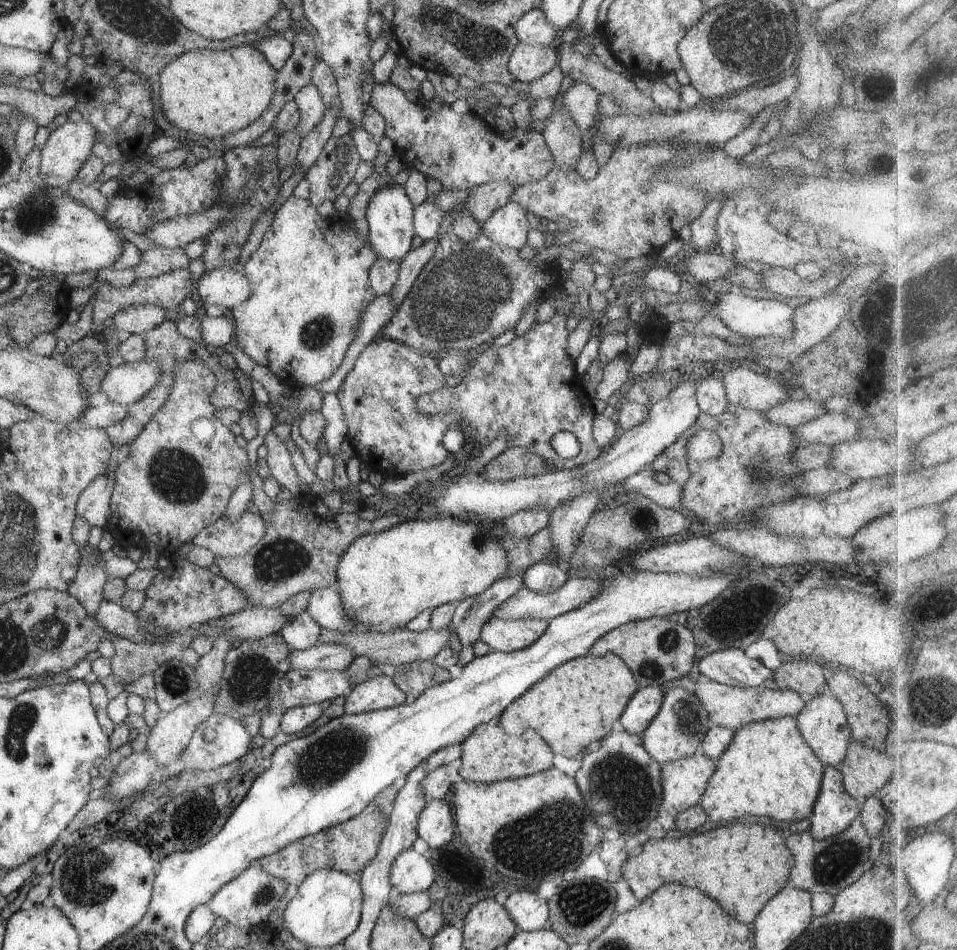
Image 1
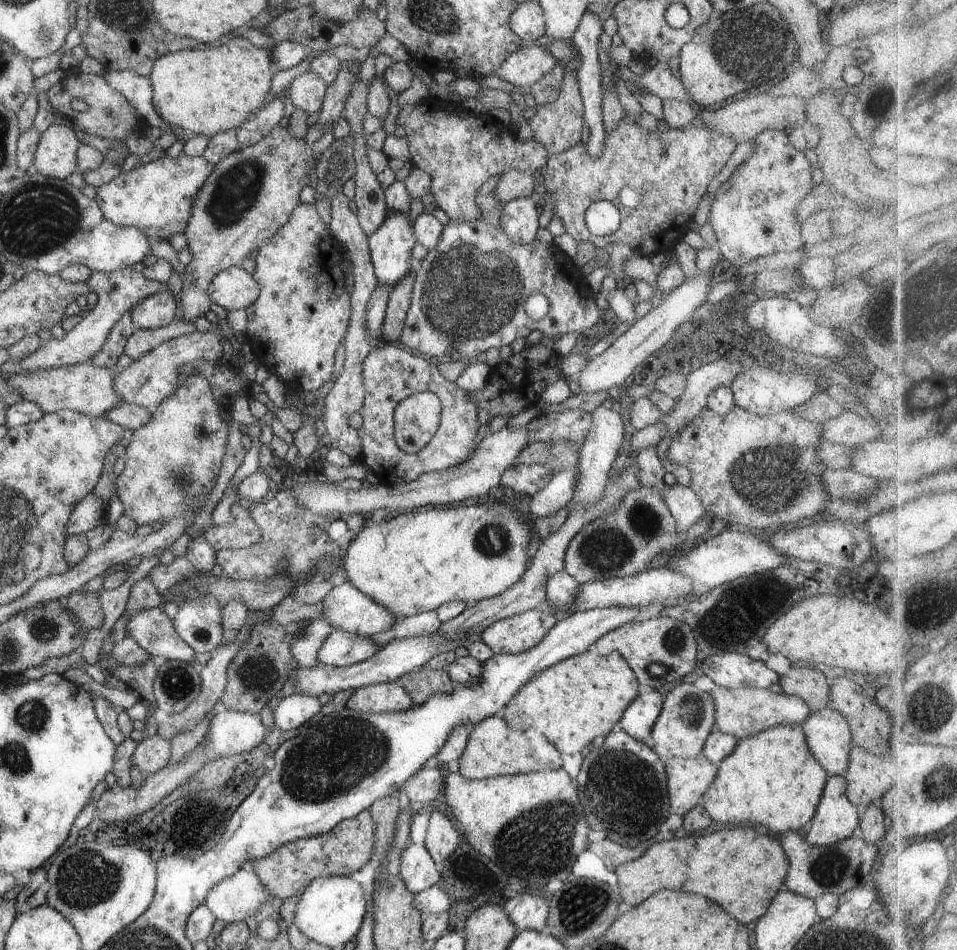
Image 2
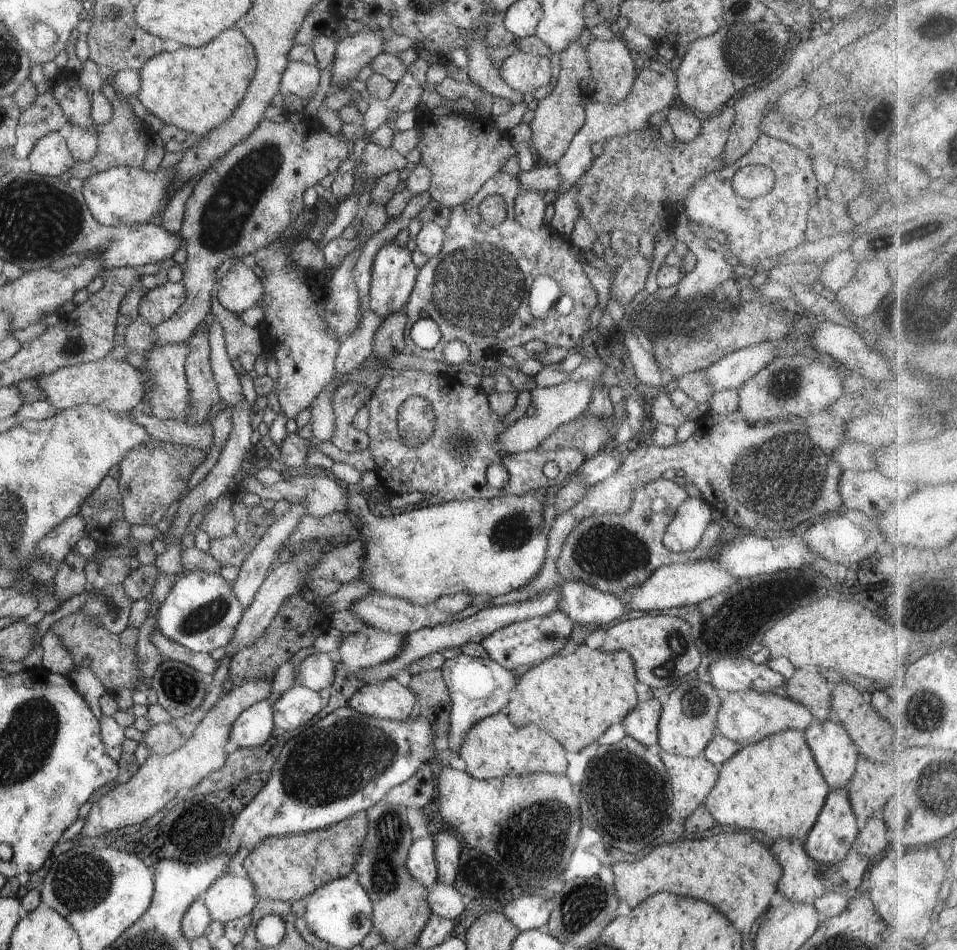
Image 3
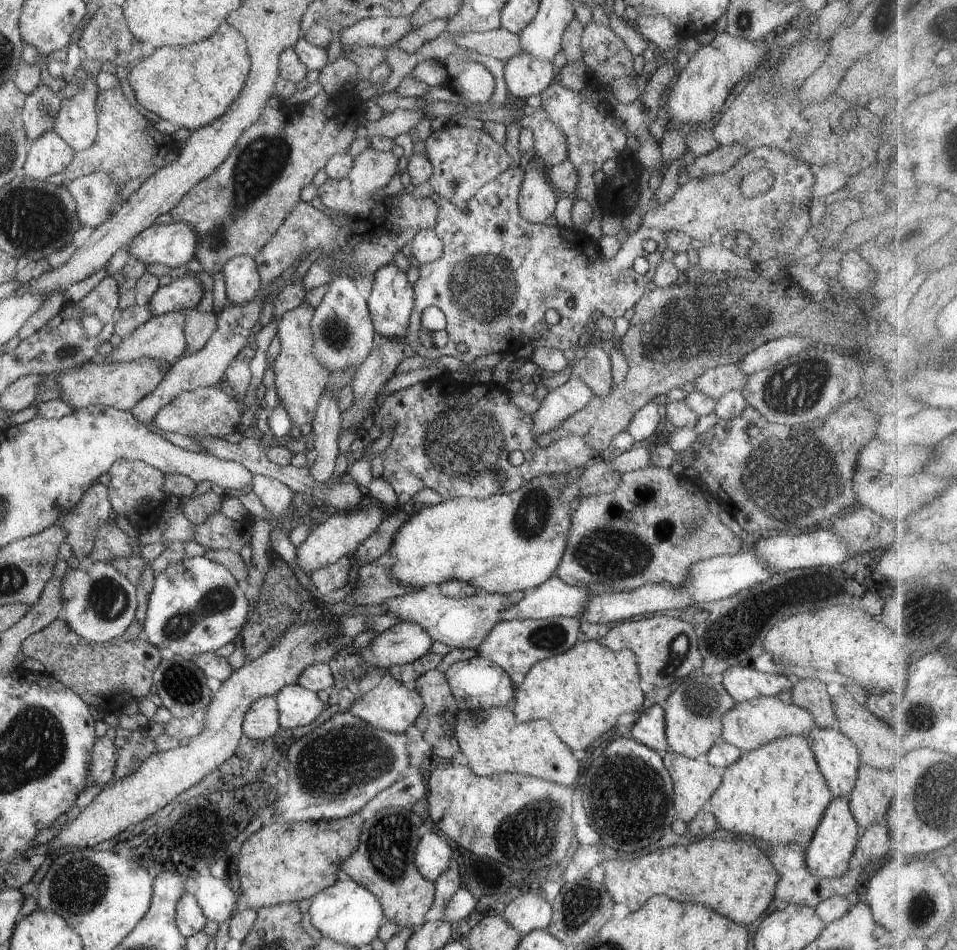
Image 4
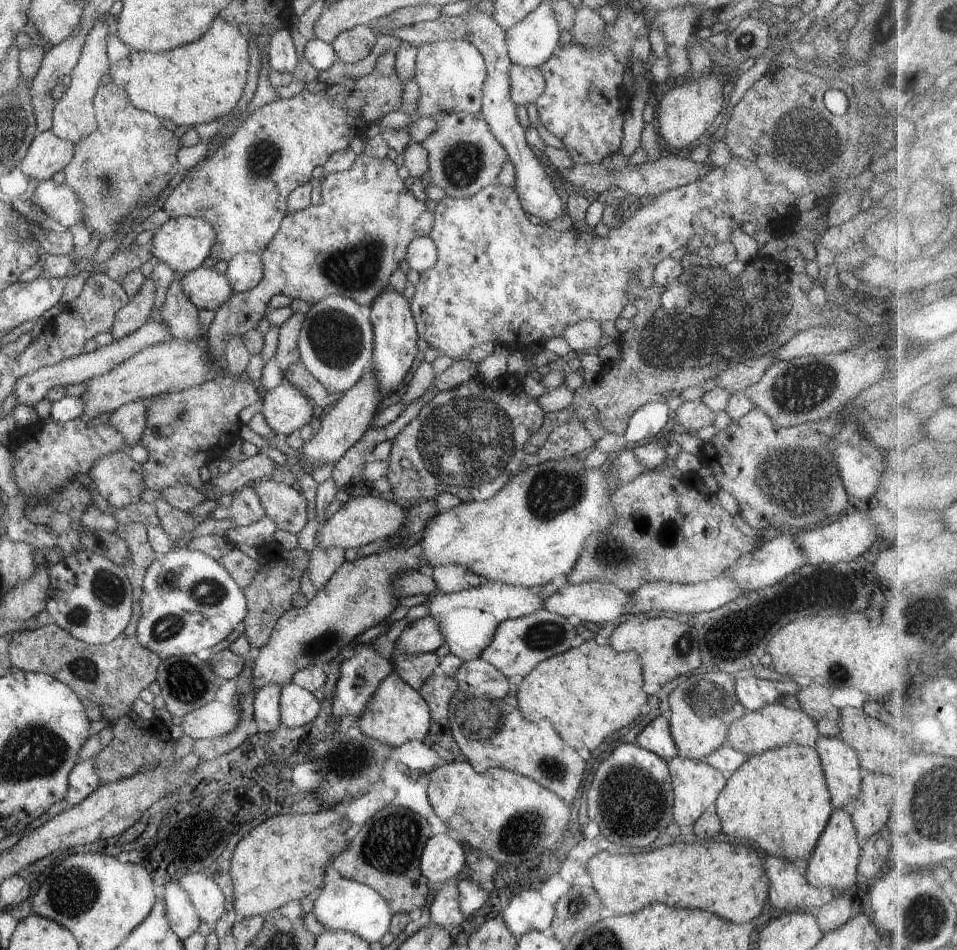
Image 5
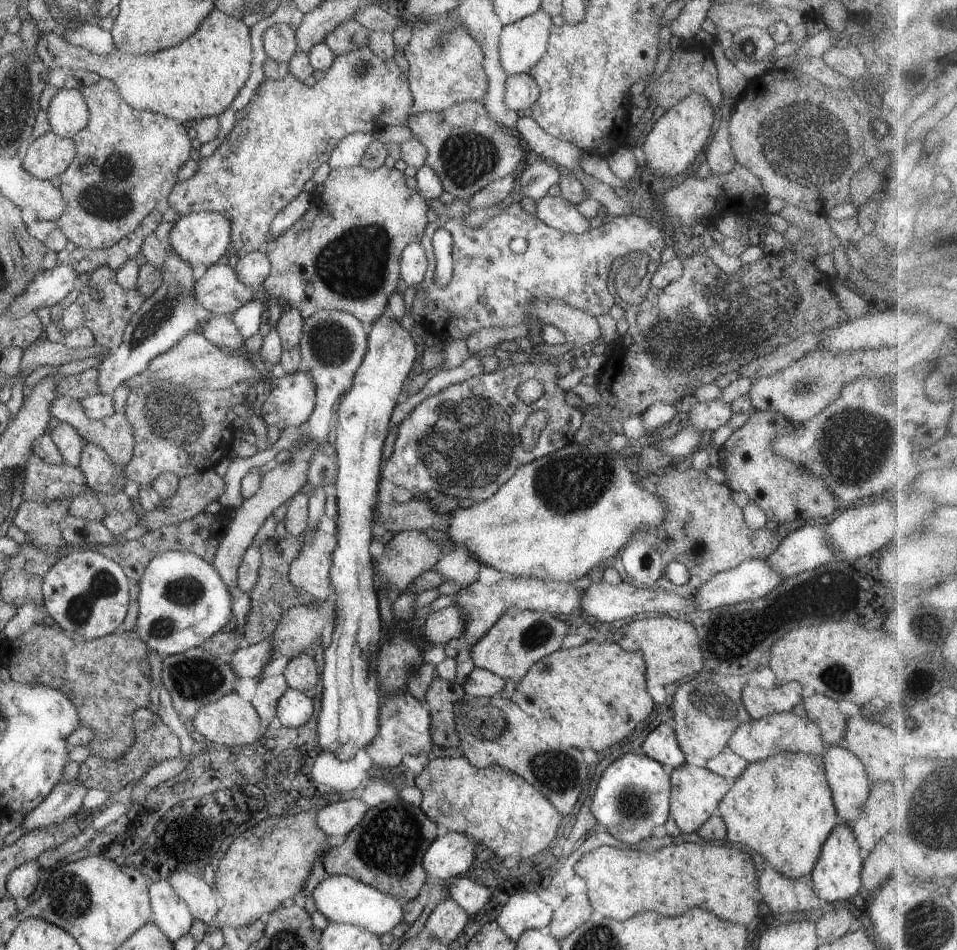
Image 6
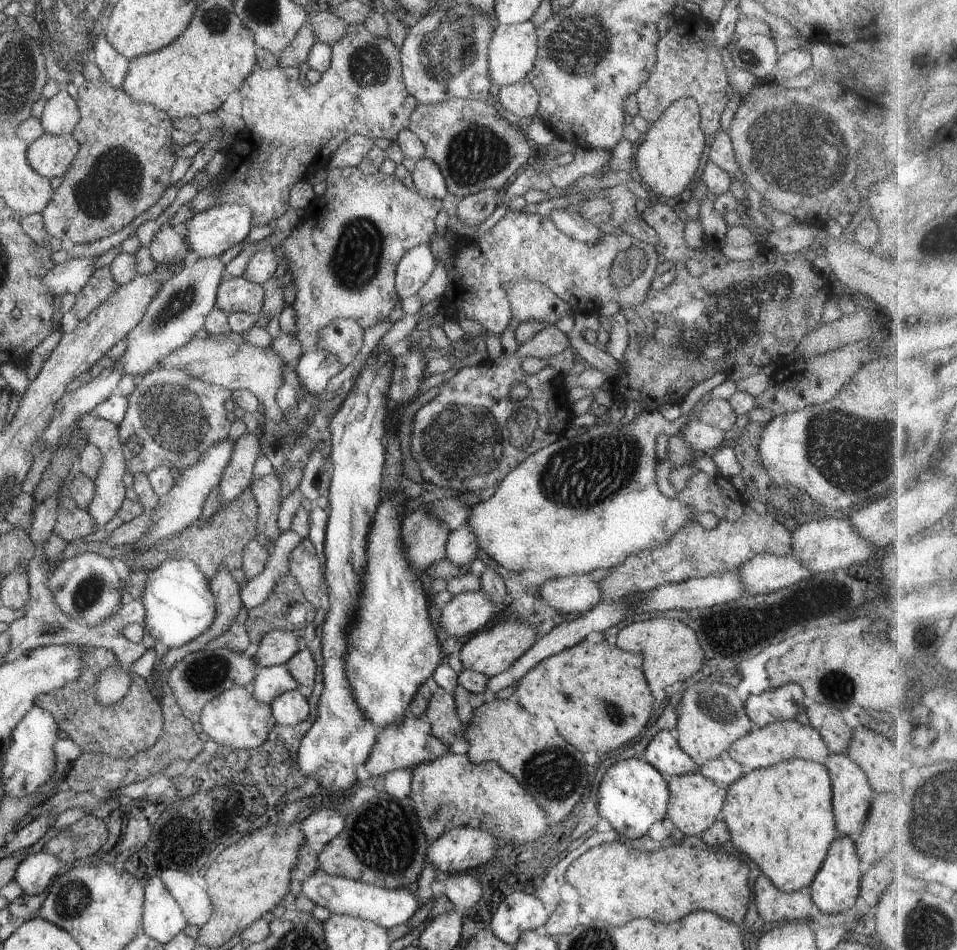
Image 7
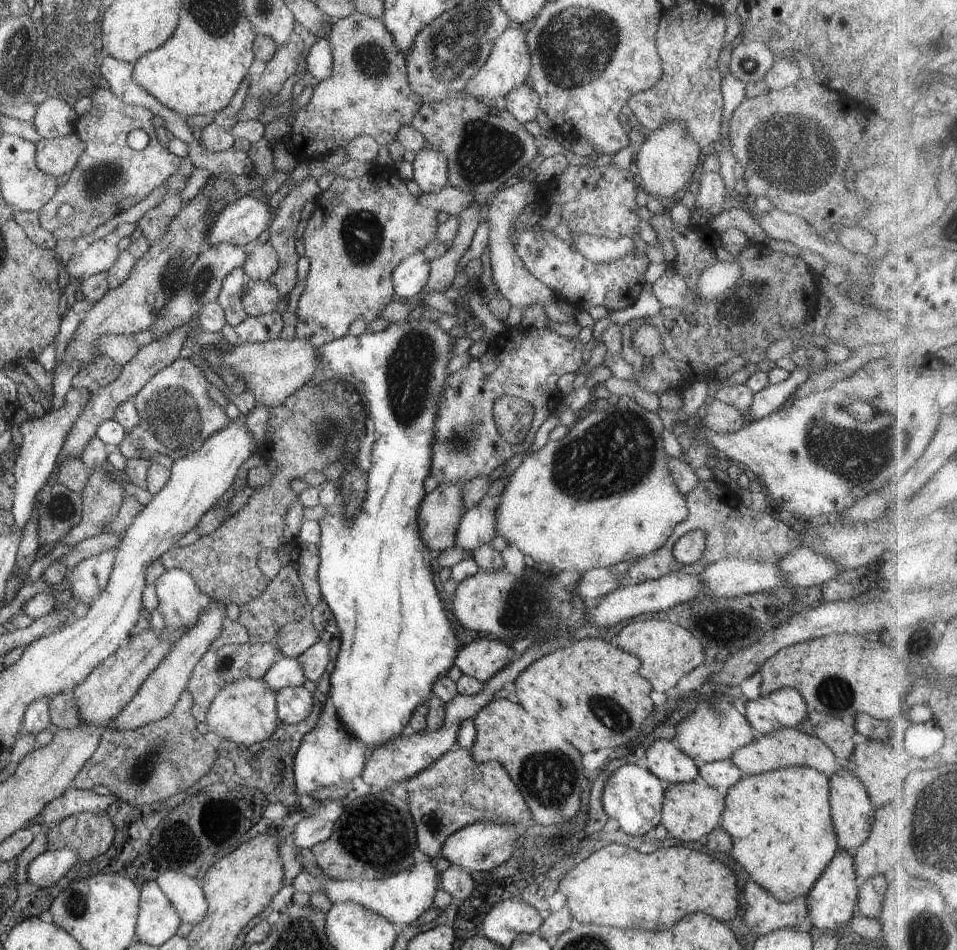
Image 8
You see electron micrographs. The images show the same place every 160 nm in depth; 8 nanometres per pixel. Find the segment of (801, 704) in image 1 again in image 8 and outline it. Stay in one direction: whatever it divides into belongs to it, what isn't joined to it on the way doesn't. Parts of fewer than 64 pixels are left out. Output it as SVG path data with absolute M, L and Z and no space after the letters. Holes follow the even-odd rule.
M783 728L761 735L750 744L738 748L729 758L743 772L744 776L757 775L779 768L805 766L819 770L829 777L841 766L836 764L836 757L816 735L804 733L796 728Z

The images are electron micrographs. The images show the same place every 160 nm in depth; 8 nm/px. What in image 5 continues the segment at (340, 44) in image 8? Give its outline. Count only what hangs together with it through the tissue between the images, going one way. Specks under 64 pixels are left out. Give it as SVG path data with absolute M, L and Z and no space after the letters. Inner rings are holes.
M374 70L362 78L344 78L336 86L332 85L316 94L304 90L294 98L278 99L256 108L234 135L188 171L182 182L168 196L163 210L170 218L190 216L214 224L216 242L210 250L212 260L218 260L218 263L223 260L228 262L235 255L246 252L261 255L288 214L288 196L296 188L313 180L313 170L324 166L334 152L349 148L351 140L362 136L374 121L391 112L400 111L402 106L405 86L396 74L386 76Z

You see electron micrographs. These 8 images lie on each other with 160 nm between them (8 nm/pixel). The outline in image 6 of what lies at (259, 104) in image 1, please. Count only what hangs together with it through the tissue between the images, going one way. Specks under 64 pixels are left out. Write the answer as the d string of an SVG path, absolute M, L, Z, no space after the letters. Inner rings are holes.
M212 10L190 38L155 54L136 55L115 49L108 56L96 55L70 44L59 31L41 32L36 52L50 71L61 68L96 72L114 82L124 101L137 110L151 111L180 123L219 116L230 107L249 80L253 58L250 28L237 17Z

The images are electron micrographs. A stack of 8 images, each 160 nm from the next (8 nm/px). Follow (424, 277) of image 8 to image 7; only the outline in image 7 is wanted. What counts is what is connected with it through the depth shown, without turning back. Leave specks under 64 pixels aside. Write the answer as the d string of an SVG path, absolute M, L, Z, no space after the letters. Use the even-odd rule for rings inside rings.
M428 245L414 246L397 262L395 289L401 299L410 298L426 284L437 265L435 250Z

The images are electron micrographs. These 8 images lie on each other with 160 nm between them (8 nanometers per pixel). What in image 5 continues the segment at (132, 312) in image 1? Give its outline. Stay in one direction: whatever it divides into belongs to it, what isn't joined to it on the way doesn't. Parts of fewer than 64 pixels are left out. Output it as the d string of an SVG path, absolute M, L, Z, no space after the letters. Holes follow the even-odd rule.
M198 268L184 275L182 290L197 309L218 311L218 308L234 296L234 288L226 274L215 268Z

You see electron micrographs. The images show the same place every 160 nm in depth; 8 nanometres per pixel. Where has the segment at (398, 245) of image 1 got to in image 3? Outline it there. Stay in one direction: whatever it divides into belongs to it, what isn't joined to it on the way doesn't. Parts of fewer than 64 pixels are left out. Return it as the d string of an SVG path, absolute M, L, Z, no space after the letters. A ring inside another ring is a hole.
M393 241L388 246L382 246L382 250L378 250L372 266L369 310L376 312L380 318L384 319L394 312L405 312L410 294L415 289L418 270L412 263L411 252L406 247L398 246Z

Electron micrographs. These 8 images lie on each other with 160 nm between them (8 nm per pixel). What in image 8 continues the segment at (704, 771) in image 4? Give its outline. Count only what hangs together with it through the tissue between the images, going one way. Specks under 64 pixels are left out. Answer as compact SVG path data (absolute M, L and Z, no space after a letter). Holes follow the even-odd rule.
M702 778L687 783L665 783L661 824L667 834L679 842L703 841L707 834L721 826L725 809L725 795Z

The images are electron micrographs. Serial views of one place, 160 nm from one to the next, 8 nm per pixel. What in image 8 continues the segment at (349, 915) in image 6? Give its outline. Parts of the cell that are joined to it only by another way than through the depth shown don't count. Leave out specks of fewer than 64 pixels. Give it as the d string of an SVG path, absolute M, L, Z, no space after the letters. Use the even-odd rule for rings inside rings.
M431 861L414 864L408 870L400 871L394 876L390 875L387 879L352 879L341 881L331 879L323 873L310 874L310 871L302 871L296 878L292 879L295 891L324 892L334 903L353 902L365 906L368 910L383 916L391 923L411 924L423 912L432 908L432 902L436 890L440 888L439 874Z

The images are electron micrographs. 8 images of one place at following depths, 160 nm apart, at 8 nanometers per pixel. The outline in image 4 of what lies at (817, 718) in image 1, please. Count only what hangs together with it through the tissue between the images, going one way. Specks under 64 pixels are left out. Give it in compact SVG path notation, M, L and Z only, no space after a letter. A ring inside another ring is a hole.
M818 726L807 741L833 796L848 798L862 765L854 743L843 732Z

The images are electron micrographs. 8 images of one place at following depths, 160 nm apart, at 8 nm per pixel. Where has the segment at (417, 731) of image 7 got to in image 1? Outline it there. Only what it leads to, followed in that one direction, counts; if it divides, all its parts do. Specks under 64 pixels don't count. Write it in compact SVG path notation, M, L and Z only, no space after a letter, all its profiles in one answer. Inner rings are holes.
M391 673L376 675L358 683L345 697L345 714L369 713L391 709L407 702L407 696L396 686Z

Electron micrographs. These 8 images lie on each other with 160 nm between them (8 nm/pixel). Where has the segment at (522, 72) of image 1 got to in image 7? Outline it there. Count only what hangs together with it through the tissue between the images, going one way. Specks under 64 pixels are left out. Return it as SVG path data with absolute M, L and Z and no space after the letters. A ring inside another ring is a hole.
M526 78L522 82L498 88L494 96L498 98L503 108L521 118L532 117L537 113L540 95Z

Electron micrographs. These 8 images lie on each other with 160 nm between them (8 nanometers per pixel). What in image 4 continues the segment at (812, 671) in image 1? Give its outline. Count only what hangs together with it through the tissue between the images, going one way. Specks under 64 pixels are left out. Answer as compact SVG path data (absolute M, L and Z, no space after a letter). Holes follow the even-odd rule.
M818 678L798 679L791 688L792 704L806 709L820 728L831 727L837 719L836 702L826 691L826 685Z

